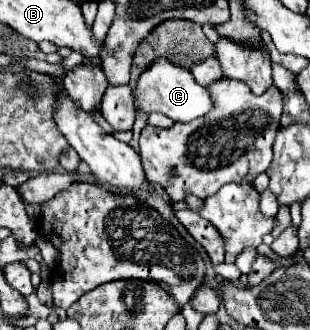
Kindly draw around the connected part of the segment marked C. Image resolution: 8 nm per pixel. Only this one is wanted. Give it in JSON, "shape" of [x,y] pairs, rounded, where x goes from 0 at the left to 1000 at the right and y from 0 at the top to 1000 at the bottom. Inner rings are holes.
{"shape":[[[532,173],[506,179],[448,233],[442,276],[435,276],[435,312],[442,312],[448,336],[461,336],[461,342],[500,342],[506,336],[506,342],[526,342],[526,348],[552,355],[558,367],[577,367],[577,373],[610,373],[610,367],[623,367],[635,355],[655,355],[687,324],[668,264],[629,252],[623,227],[603,209],[565,203]]]}

